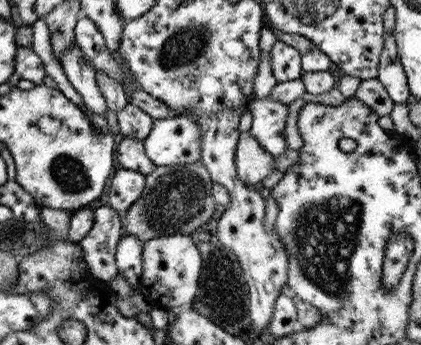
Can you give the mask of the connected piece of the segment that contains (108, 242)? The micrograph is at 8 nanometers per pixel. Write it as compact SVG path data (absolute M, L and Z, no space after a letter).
M98 206L93 211L90 230L78 243L90 274L101 281L108 282L118 272L114 255L121 237L120 230L119 214L109 206Z

